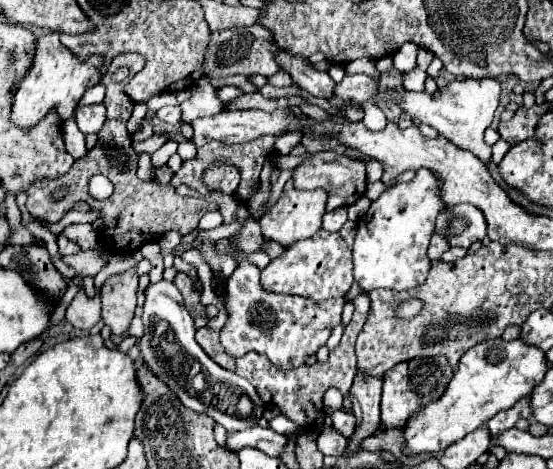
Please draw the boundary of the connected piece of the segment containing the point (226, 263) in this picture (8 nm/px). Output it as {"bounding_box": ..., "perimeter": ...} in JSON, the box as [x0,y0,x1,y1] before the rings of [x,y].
{"bounding_box":[200,244,236,278],"perimeter":[[[212,244],[200,246],[200,252],[202,252],[204,260],[212,266],[212,272],[214,272],[214,274],[220,274],[220,276],[228,278],[228,276],[232,276],[232,272],[236,270],[236,260],[230,258],[230,256],[218,256]]]}

